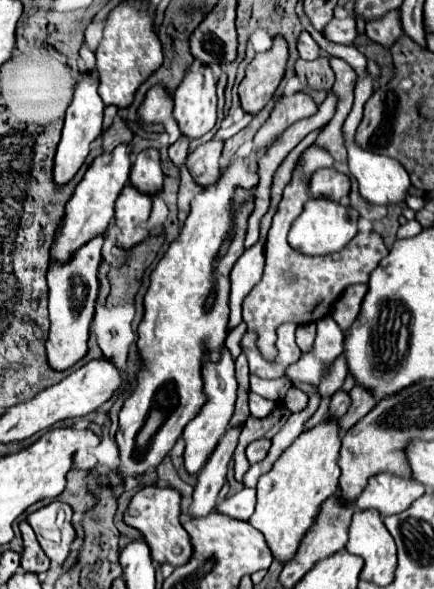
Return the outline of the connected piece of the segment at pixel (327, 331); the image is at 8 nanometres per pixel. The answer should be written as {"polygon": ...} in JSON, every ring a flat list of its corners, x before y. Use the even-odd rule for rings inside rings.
{"polygon":[[331,313,321,317,317,321,317,339,311,353,303,353,303,357,287,369,287,377,291,381,319,385,325,367,331,365,333,359,343,353,343,337,345,335,333,321]]}

